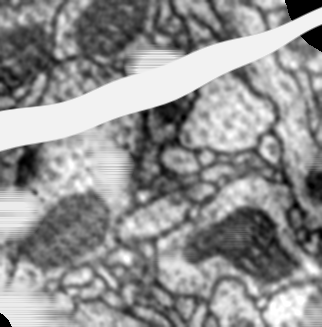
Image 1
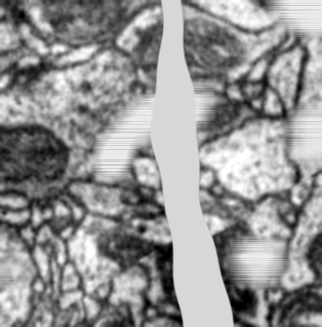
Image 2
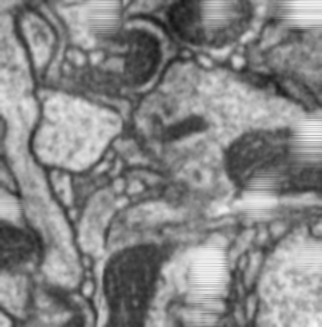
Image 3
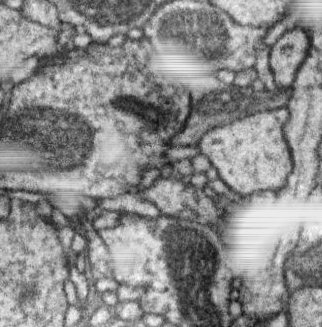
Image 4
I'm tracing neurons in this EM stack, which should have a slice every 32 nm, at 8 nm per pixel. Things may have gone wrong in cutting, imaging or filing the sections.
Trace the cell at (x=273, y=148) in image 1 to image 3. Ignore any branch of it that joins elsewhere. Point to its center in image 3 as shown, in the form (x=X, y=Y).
(x=60, y=180)

